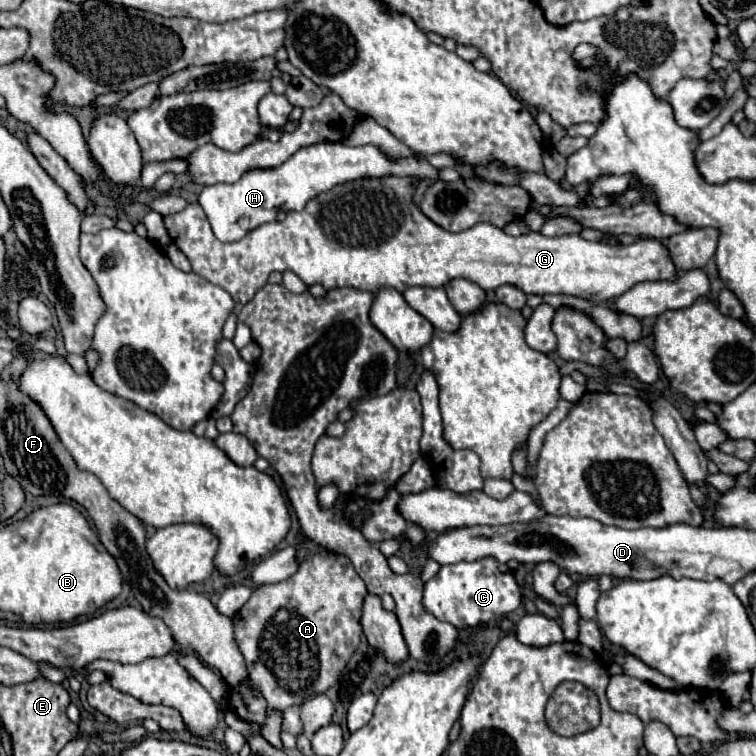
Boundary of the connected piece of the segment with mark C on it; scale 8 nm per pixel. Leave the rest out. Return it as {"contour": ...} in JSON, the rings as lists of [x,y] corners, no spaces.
{"contour":[[[482,558],[476,562],[458,562],[442,566],[440,572],[424,584],[424,606],[442,622],[450,622],[456,628],[478,626],[494,618],[502,618],[516,610],[522,602],[520,586],[506,564],[498,564],[494,558]]]}

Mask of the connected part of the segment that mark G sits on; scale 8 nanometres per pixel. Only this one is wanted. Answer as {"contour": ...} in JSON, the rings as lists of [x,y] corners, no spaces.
{"contour":[[[394,176],[382,180],[368,178],[368,180],[354,180],[348,184],[340,184],[312,198],[302,212],[288,212],[284,222],[274,220],[262,224],[250,230],[242,240],[230,244],[224,244],[214,236],[206,220],[206,214],[198,202],[188,204],[188,208],[178,214],[164,216],[164,224],[172,242],[190,260],[192,270],[198,276],[210,280],[212,284],[224,288],[240,304],[250,302],[254,294],[260,288],[264,288],[272,272],[284,272],[284,270],[292,270],[294,274],[298,274],[306,286],[322,284],[328,290],[352,286],[368,292],[376,292],[380,288],[396,288],[398,292],[404,292],[410,286],[440,288],[454,278],[466,278],[478,284],[482,290],[496,290],[502,284],[514,284],[526,294],[538,294],[538,296],[564,294],[564,296],[578,296],[592,302],[614,300],[638,282],[672,280],[678,276],[670,260],[668,248],[652,238],[642,238],[630,246],[606,246],[600,242],[588,242],[578,234],[546,238],[540,232],[530,232],[514,238],[490,224],[476,224],[456,234],[446,232],[430,218],[426,218],[420,212],[420,208],[412,202],[414,190],[416,188],[412,186],[410,178],[394,178]]]}

